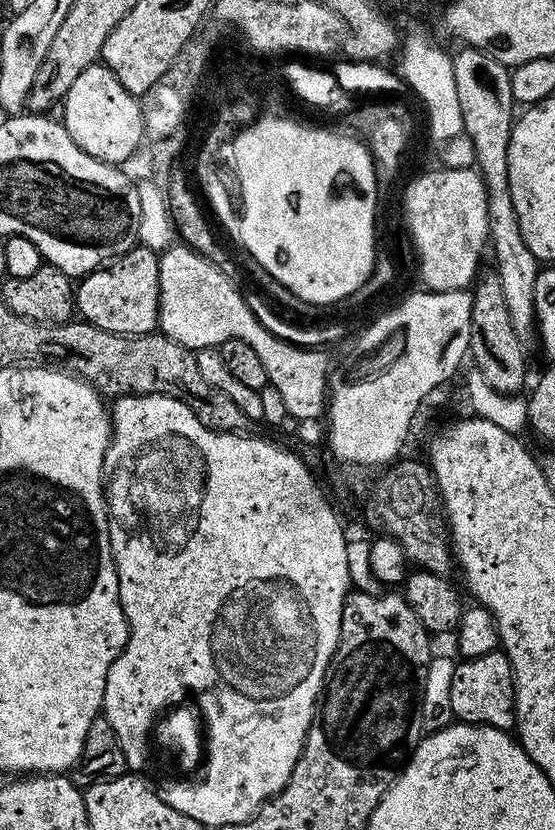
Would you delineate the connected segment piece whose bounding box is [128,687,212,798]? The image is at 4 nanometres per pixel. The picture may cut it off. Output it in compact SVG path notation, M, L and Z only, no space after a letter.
M184 687L176 700L156 708L152 720L148 720L148 729L144 731L144 761L128 764L128 772L151 778L158 798L162 798L171 784L204 784L204 767L212 764L211 756L210 730L208 719L202 716L200 692Z

